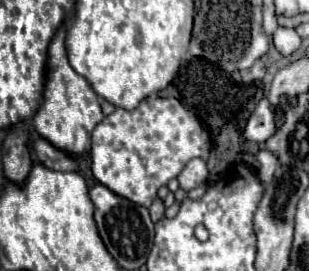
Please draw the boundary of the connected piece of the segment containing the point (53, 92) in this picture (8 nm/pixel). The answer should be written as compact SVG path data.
M61 28L49 46L47 84L45 84L43 104L33 118L33 128L55 148L63 150L65 154L71 154L73 158L81 158L85 152L91 150L91 132L101 120L103 120L103 112L97 94L89 86L89 82L83 76L79 76L67 62L65 28Z

